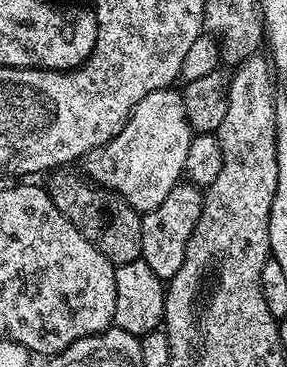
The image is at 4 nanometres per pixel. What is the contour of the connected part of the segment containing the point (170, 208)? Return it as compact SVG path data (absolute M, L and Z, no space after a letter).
M180 182L169 190L168 196L153 210L142 213L141 222L141 258L165 282L171 281L173 274L181 270L181 262L185 262L185 246L189 246L189 238L201 218L203 209L203 192L201 188L190 182Z

